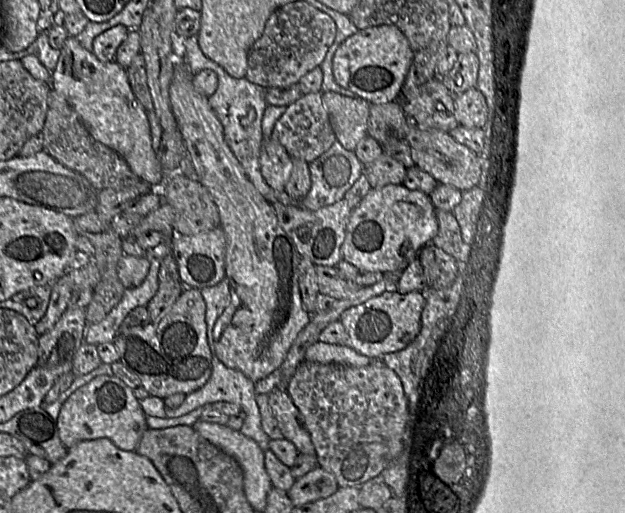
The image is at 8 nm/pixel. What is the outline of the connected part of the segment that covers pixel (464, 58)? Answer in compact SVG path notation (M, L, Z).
M475 52L459 54L453 68L441 77L441 81L456 97L471 88L475 88L478 70L479 60Z

